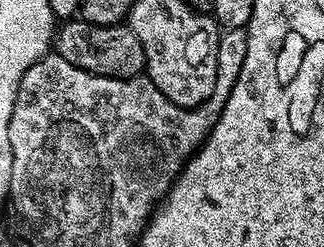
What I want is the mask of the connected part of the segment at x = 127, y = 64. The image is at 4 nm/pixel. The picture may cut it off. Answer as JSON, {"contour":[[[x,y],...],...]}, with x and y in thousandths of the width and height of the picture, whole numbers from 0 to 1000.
{"contour":[[[222,73],[179,117],[176,211],[250,283],[364,324],[395,324],[404,308],[432,304],[454,271],[448,202],[423,138],[410,138],[389,93],[312,105],[253,73]]]}

